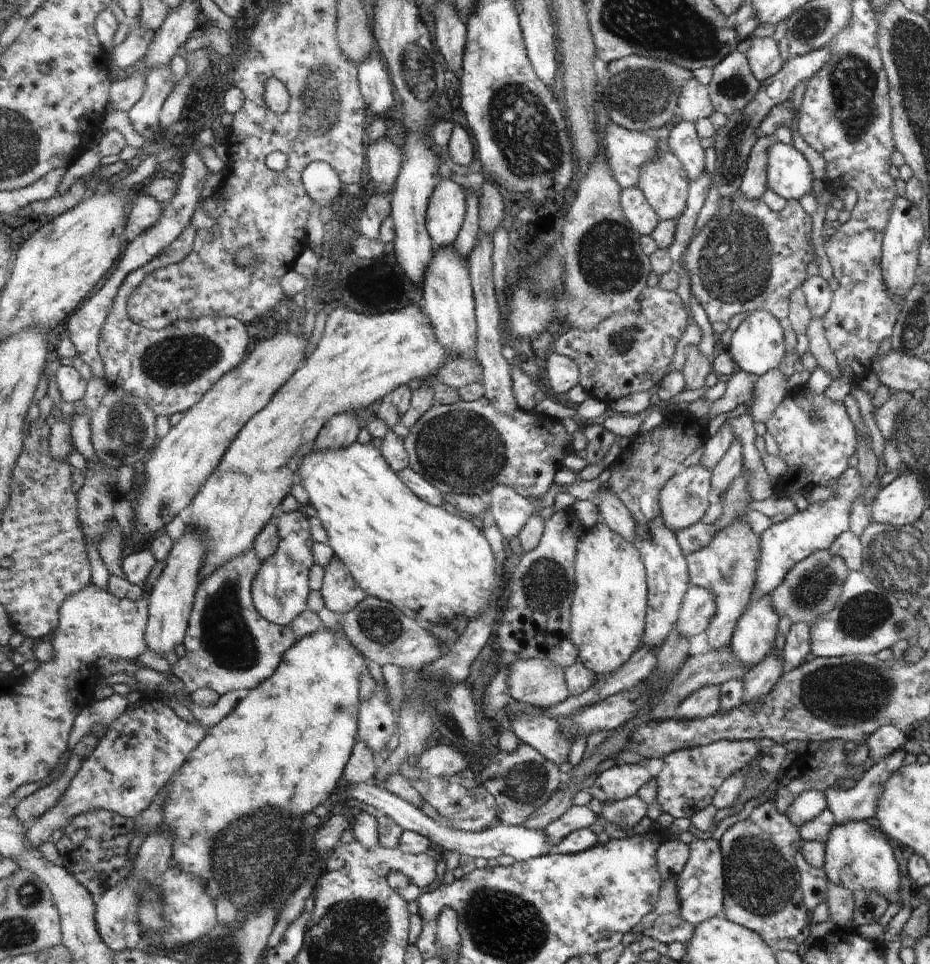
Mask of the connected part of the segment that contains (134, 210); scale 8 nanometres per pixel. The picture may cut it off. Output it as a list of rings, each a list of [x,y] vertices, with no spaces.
[[[132,191],[137,195],[136,200],[131,200],[131,212],[127,214],[127,226],[125,226],[124,240],[133,242],[147,230],[155,228],[163,216],[163,203],[143,192]]]

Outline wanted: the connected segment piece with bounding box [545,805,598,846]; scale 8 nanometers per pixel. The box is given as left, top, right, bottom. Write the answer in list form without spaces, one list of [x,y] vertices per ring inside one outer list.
[[[573,805],[561,818],[558,818],[545,828],[545,834],[549,836],[551,844],[557,846],[567,838],[567,835],[593,826],[597,822],[597,816],[598,814],[595,814],[587,806]]]

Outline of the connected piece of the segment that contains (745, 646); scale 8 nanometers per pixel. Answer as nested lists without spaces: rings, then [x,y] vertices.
[[[769,594],[751,598],[744,614],[736,622],[728,644],[731,654],[747,670],[765,658],[774,648],[778,616],[771,608]]]

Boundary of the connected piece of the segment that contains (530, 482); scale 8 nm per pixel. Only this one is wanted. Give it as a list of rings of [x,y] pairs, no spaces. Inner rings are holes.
[[[485,396],[476,401],[435,405],[410,428],[404,442],[410,456],[410,467],[433,483],[444,495],[489,493],[496,484],[505,484],[526,499],[533,500],[547,494],[555,485],[555,474],[564,467],[563,456],[572,450],[573,436],[559,419],[534,411],[525,412],[520,408],[511,414],[501,414]]]

